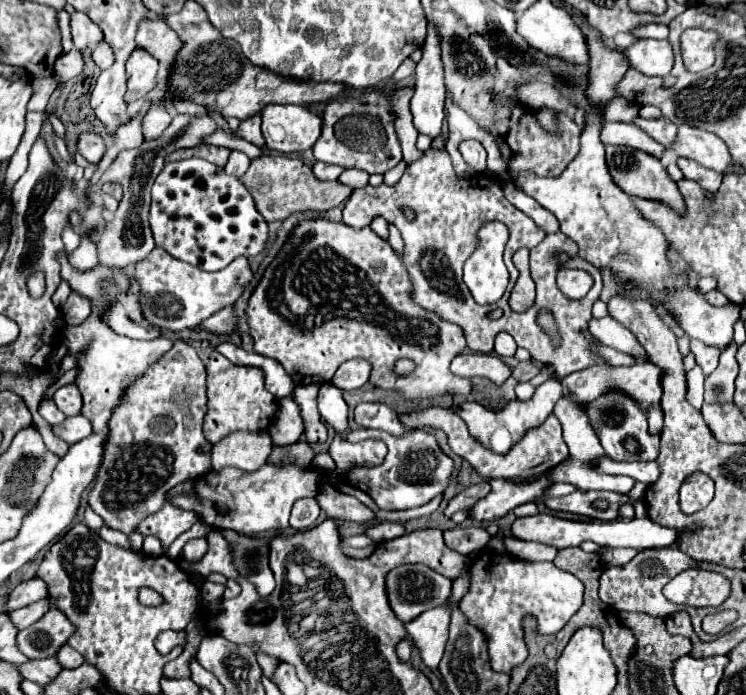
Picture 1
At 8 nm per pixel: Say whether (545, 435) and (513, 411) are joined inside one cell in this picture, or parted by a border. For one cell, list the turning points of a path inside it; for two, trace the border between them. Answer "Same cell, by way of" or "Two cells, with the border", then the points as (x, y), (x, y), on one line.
Two cells, with the border (505, 455), (522, 439), (524, 434), (527, 434), (531, 429), (540, 427), (540, 424), (543, 424), (553, 412)

